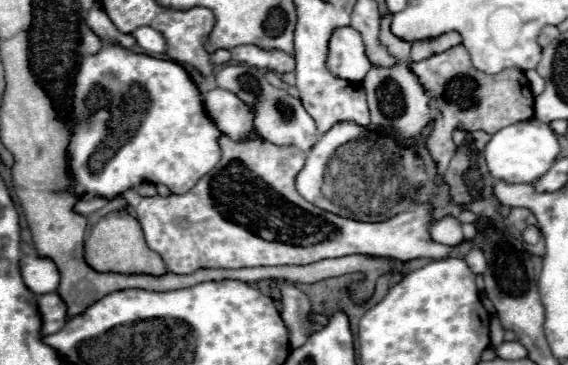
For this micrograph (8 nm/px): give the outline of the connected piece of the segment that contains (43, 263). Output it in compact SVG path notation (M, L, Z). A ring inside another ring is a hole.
M38 254L22 256L20 270L24 284L38 296L54 292L60 284L60 272L50 258L42 258Z

